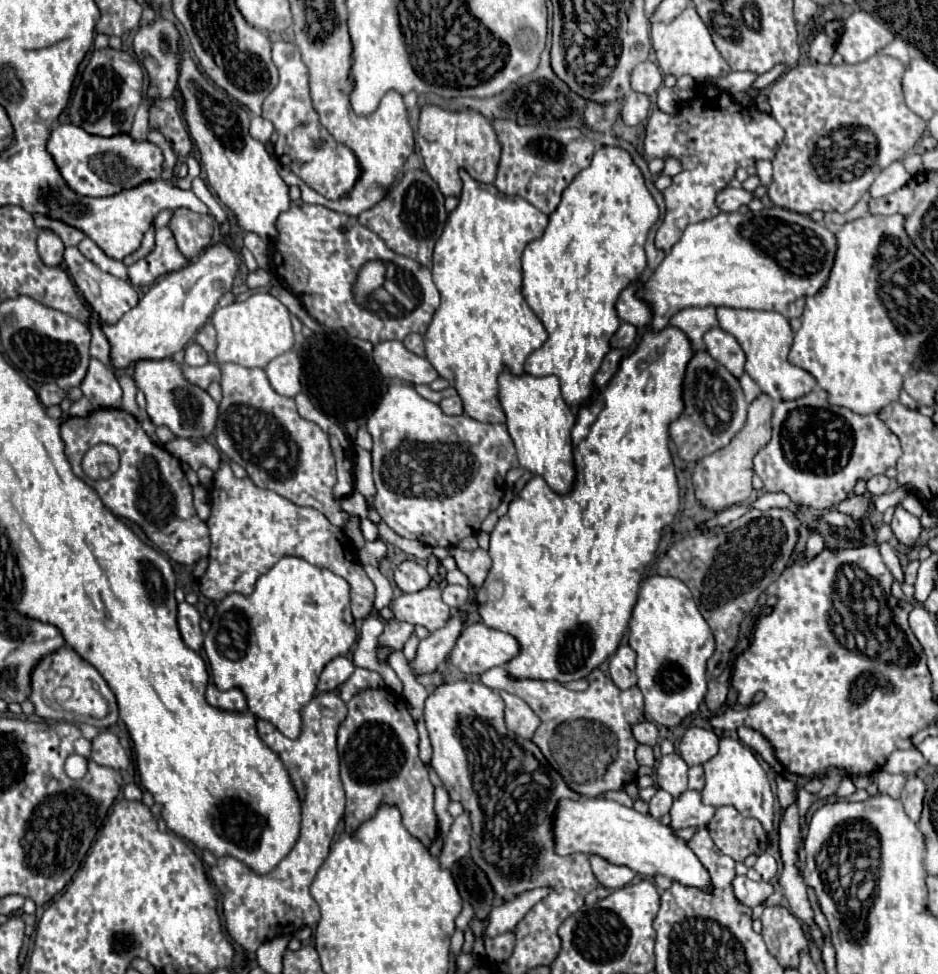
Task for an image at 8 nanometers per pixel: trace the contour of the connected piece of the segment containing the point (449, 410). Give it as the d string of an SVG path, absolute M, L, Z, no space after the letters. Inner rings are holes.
M455 396L455 398L445 398L445 400L441 402L441 408L443 408L445 414L463 414L463 402L461 402L459 396Z

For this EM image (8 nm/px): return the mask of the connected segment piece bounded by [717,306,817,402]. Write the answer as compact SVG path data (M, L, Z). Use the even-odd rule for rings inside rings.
M717 308L717 320L719 326L737 338L739 346L743 348L747 356L745 372L757 382L757 386L773 400L797 400L813 390L817 384L815 378L799 368L789 364L787 354L793 344L793 330L789 326L789 320L781 316L779 312L765 312L765 310L735 310L735 308Z

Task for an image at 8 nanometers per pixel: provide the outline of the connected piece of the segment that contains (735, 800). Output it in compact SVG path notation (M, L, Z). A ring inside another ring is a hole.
M721 738L719 740L719 752L703 764L705 768L705 788L701 792L703 802L711 804L711 806L725 806L731 804L735 806L743 816L751 816L755 820L759 820L765 828L767 834L773 832L773 792L771 792L771 784L769 778L765 774L765 770L761 768L761 764L757 762L755 754L743 746L739 740L735 738Z

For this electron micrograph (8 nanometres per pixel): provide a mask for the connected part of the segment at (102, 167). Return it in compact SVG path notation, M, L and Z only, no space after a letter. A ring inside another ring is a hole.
M65 122L51 132L47 152L51 154L65 184L81 196L113 196L125 188L161 178L161 150L151 142L135 142L129 134L105 140L103 136L89 136L83 128Z

